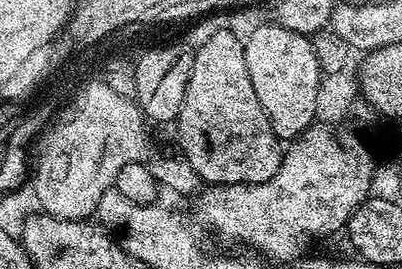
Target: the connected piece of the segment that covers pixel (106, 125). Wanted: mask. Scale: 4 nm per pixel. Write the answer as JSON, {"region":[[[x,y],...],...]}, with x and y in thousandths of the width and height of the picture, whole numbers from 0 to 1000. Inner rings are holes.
{"region":[[[251,290],[201,316],[189,335],[187,361],[177,375],[169,368],[144,405],[137,439],[85,524],[82,591],[72,610],[72,684],[77,669],[77,699],[87,710],[85,740],[95,770],[157,825],[214,822],[239,784],[251,721],[261,721],[266,699],[284,688],[286,654],[301,632],[301,617],[368,591],[366,561],[376,550],[376,506],[366,494],[366,472],[368,450],[346,413],[343,383],[333,368],[301,361]]]}

